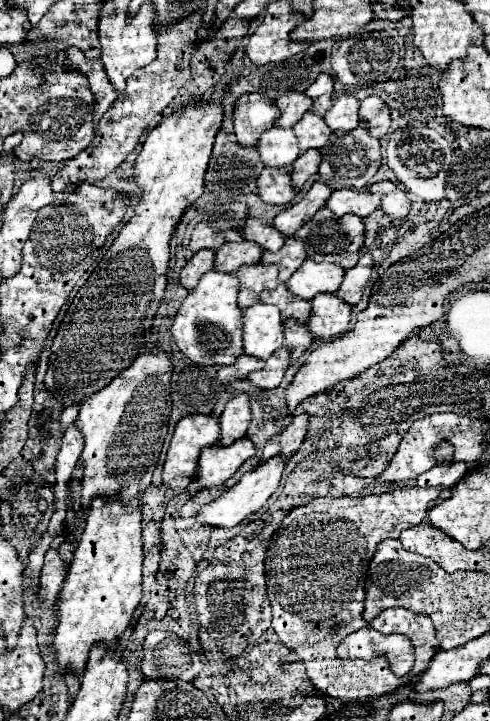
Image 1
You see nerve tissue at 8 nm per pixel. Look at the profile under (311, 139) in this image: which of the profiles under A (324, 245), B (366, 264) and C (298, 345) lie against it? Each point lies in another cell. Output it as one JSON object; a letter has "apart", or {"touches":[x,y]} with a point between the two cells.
{"A":"apart","B":"apart","C":"apart"}

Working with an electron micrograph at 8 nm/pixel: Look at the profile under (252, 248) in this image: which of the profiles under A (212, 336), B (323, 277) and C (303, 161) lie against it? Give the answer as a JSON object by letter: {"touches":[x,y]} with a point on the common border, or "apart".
{"A":{"touches":[222,271]},"B":"apart","C":"apart"}

